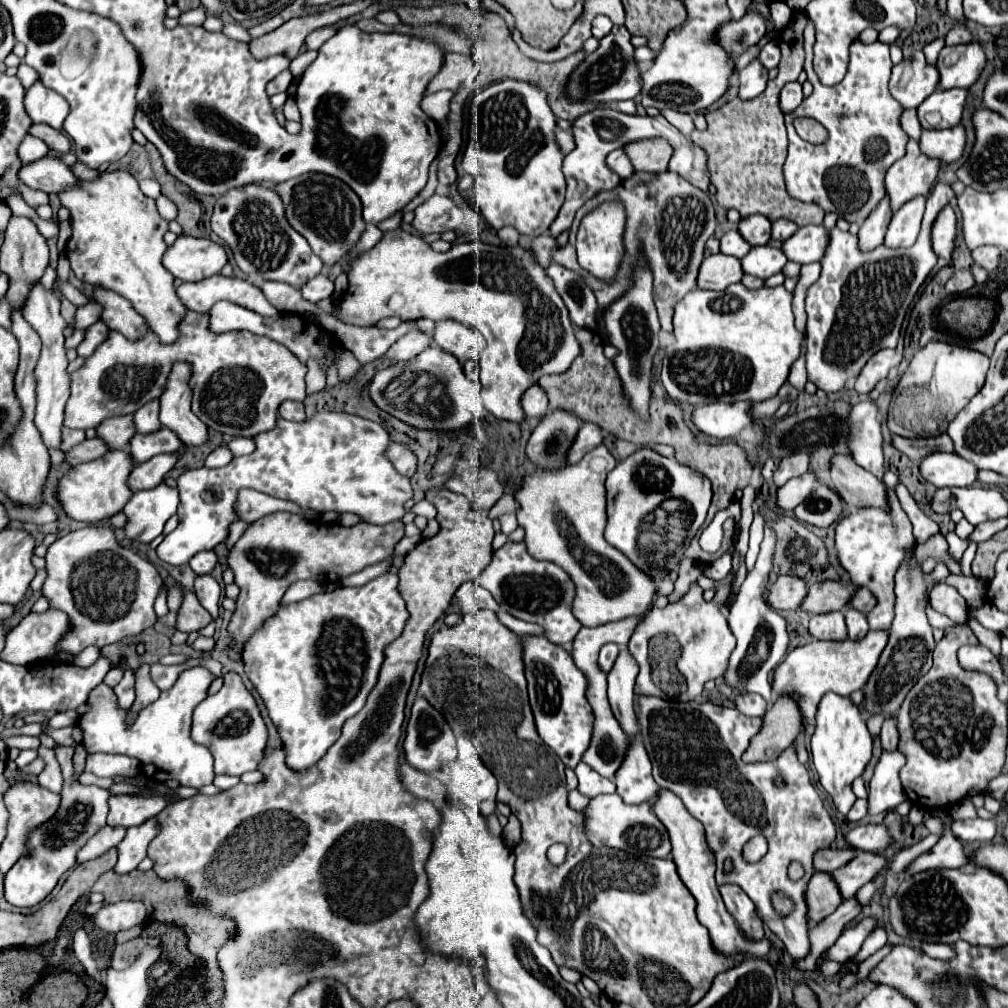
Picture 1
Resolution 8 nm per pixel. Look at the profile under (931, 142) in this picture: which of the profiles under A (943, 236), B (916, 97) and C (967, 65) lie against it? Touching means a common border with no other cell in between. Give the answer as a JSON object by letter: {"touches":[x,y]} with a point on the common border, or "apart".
{"A":"apart","B":"apart","C":"apart"}

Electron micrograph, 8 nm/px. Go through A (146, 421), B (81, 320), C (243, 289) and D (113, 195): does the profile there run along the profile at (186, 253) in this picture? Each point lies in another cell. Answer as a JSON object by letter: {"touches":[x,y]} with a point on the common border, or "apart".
{"A":"apart","B":"apart","C":{"touches":[201,280]},"D":{"touches":[165,266]}}

